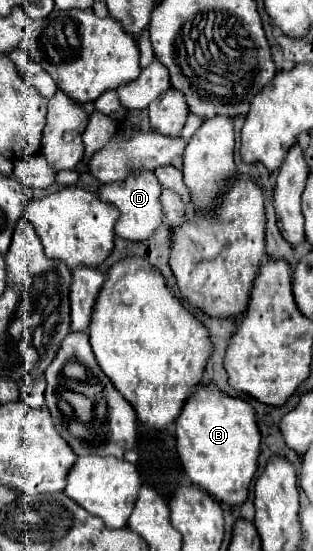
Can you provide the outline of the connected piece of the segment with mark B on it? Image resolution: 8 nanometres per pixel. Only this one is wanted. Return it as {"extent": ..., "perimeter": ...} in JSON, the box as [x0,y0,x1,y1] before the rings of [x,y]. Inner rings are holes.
{"extent":[176,386,260,506],"perimeter":[[[198,386],[196,390],[176,420],[176,448],[184,472],[194,486],[204,488],[220,504],[242,506],[260,456],[260,432],[254,410],[246,400],[226,396],[214,386]]]}

